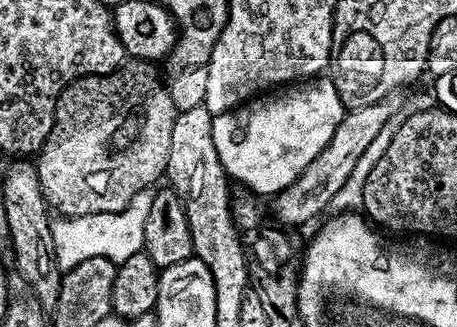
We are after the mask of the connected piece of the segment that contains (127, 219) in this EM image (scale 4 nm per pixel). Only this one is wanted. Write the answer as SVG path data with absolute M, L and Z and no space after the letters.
M151 191L139 192L134 194L134 198L121 212L103 212L102 214L86 214L85 216L53 219L54 250L56 251L56 259L59 260L61 269L73 268L78 266L78 262L86 262L86 258L94 258L95 256L105 256L107 260L119 262L130 258L130 254L141 251L144 246L146 218L150 215L150 202L152 198L153 193Z

